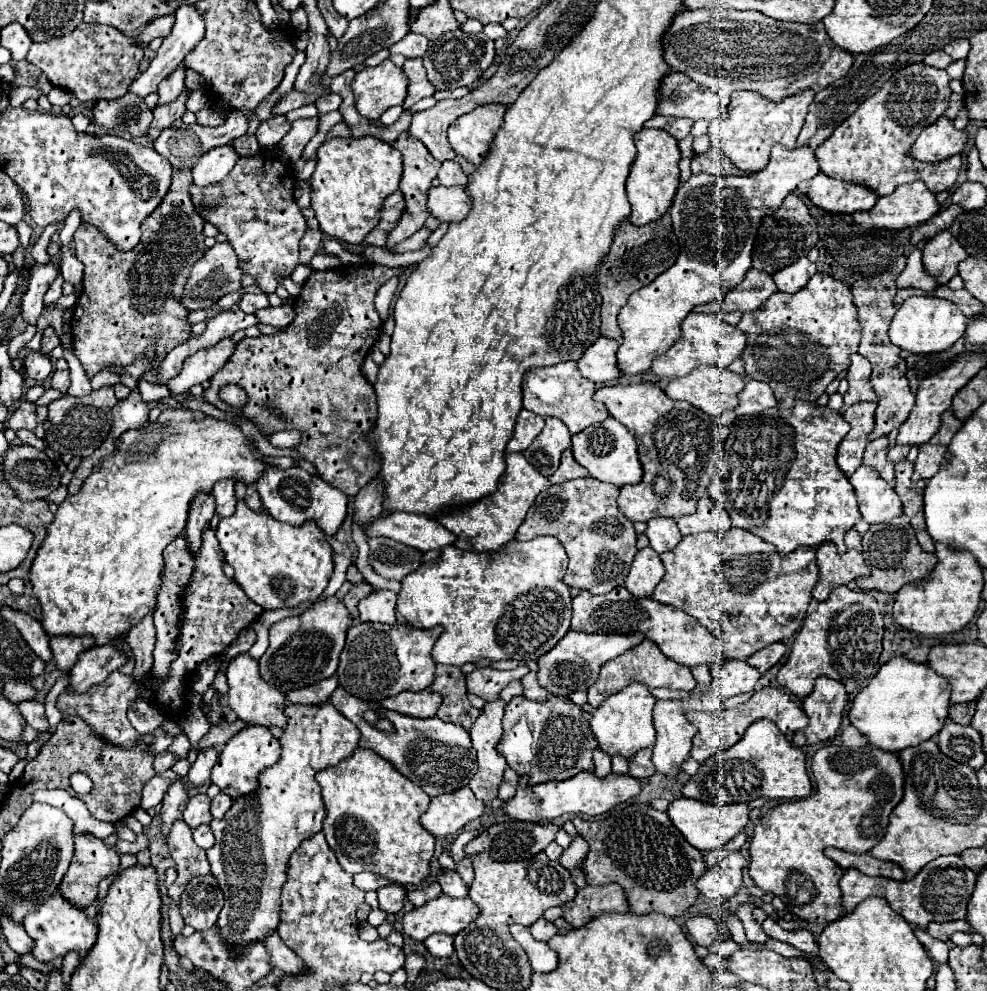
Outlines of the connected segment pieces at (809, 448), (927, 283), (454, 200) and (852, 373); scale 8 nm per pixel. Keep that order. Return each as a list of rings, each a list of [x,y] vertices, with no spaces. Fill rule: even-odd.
[[[796,402],[790,410],[772,408],[758,416],[738,416],[730,426],[728,438],[724,440],[724,472],[712,478],[708,494],[718,506],[728,510],[732,526],[748,530],[774,544],[778,554],[786,556],[800,546],[818,548],[824,542],[836,544],[838,552],[844,554],[844,534],[860,520],[856,492],[836,464],[838,444],[848,430],[850,424],[846,424],[840,412],[830,410],[828,406],[818,406],[816,402]]]
[[[918,248],[908,256],[908,264],[898,276],[896,284],[898,288],[920,288],[924,292],[932,292],[938,286],[938,282],[930,274],[926,274],[922,266],[922,252]]]
[[[432,186],[428,192],[428,214],[438,218],[440,222],[460,222],[470,212],[470,198],[466,188],[446,188]]]
[[[852,354],[852,364],[848,368],[848,384],[850,390],[844,394],[844,406],[840,412],[846,412],[850,408],[850,404],[858,404],[858,402],[876,402],[878,396],[870,384],[870,362],[860,356],[860,354]]]

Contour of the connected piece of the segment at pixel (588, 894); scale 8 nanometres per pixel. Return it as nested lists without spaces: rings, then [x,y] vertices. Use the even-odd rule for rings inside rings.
[[[618,884],[608,886],[586,886],[576,892],[576,898],[570,900],[564,908],[564,920],[570,922],[574,928],[582,928],[592,918],[608,912],[628,914],[626,894]]]

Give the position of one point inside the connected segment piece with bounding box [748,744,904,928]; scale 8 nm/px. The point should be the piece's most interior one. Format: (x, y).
(856, 790)

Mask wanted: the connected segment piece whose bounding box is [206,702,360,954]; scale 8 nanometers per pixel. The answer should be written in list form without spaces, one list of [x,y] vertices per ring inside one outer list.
[[[324,702],[320,706],[290,704],[286,708],[286,718],[288,724],[284,728],[284,734],[278,738],[282,744],[280,760],[268,770],[260,772],[256,794],[236,798],[232,808],[226,812],[222,820],[210,822],[212,832],[216,836],[216,844],[206,854],[208,854],[210,870],[220,884],[220,890],[224,892],[224,908],[220,912],[216,926],[220,926],[220,938],[224,938],[232,954],[244,948],[246,944],[262,942],[264,936],[270,936],[272,932],[278,930],[280,890],[286,882],[286,868],[288,868],[290,854],[302,844],[302,840],[322,830],[322,820],[326,816],[324,802],[320,796],[320,786],[314,780],[314,776],[320,770],[334,766],[340,760],[352,756],[360,738],[358,728],[350,720],[346,720],[336,708],[332,708],[330,702]]]

